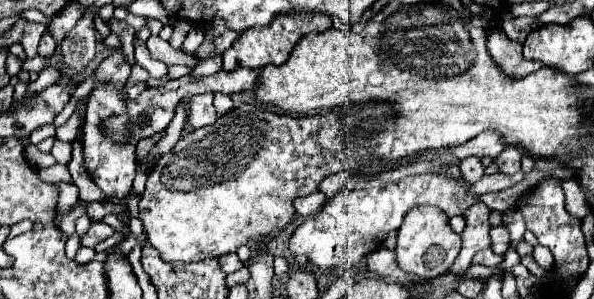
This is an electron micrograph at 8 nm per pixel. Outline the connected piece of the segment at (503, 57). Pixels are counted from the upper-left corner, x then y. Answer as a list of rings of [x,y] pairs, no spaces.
[[[496,29],[488,35],[486,49],[498,69],[510,79],[522,79],[542,67],[538,61],[528,61],[522,55],[522,43],[510,41],[502,29]]]

